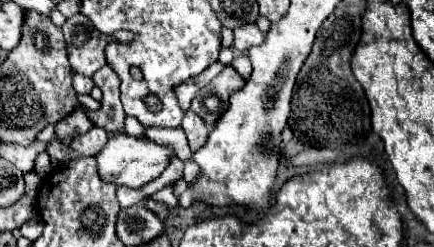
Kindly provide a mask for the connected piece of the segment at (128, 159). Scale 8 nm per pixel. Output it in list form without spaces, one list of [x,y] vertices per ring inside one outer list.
[[[121,132],[117,136],[111,136],[109,142],[103,146],[103,150],[95,158],[97,158],[99,174],[105,182],[113,182],[115,186],[139,188],[139,186],[155,180],[157,176],[161,176],[161,172],[169,166],[173,156],[175,156],[175,152],[169,146],[157,144],[149,138],[137,138],[137,136],[129,136],[129,134]]]

